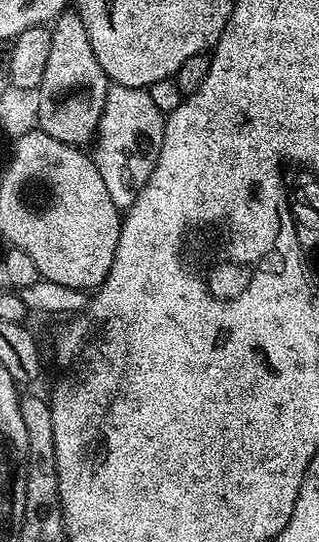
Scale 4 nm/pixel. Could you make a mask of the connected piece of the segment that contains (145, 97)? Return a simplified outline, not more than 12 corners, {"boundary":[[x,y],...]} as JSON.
{"boundary":[[113,85],[94,161],[122,212],[156,166],[164,119],[147,89]]}

